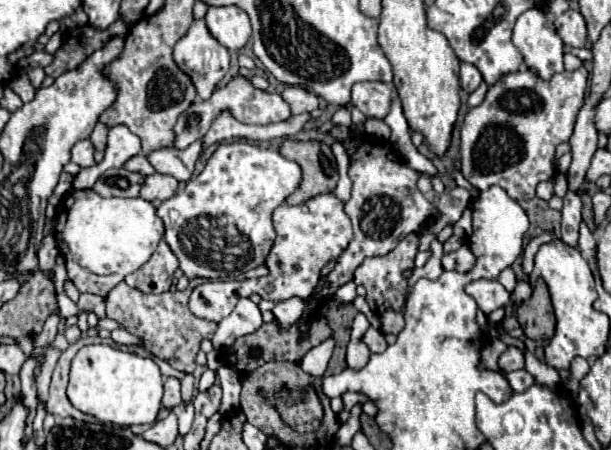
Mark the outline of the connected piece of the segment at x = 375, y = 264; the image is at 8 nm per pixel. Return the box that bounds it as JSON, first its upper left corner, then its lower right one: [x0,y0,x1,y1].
[354,233,418,315]

